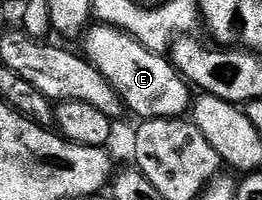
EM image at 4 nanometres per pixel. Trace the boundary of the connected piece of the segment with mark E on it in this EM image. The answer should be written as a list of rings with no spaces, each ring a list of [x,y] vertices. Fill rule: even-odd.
[[[101,22],[86,29],[85,40],[86,59],[92,66],[96,66],[96,70],[100,70],[100,74],[104,74],[104,78],[108,78],[108,82],[112,82],[123,105],[129,111],[131,108],[138,118],[169,120],[185,117],[191,111],[191,85],[182,79],[165,55],[148,50],[128,33]]]

